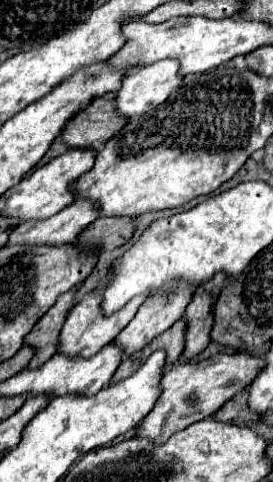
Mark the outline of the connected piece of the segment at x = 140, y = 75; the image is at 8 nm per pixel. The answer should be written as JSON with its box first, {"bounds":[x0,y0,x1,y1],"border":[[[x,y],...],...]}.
{"bounds":[117,59,183,117],"border":[[[163,59],[131,71],[117,91],[117,111],[123,117],[143,115],[161,105],[173,89],[181,87],[183,75],[175,59]]]}

